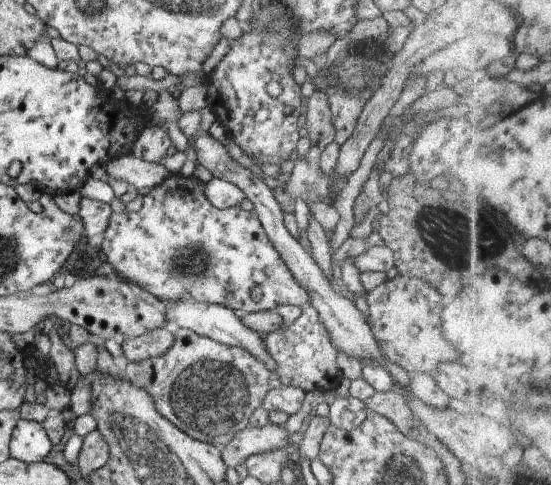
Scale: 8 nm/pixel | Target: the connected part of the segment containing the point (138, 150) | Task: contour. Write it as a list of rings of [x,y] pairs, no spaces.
[[[145,126],[140,130],[130,154],[148,163],[157,163],[172,144],[161,126]]]

